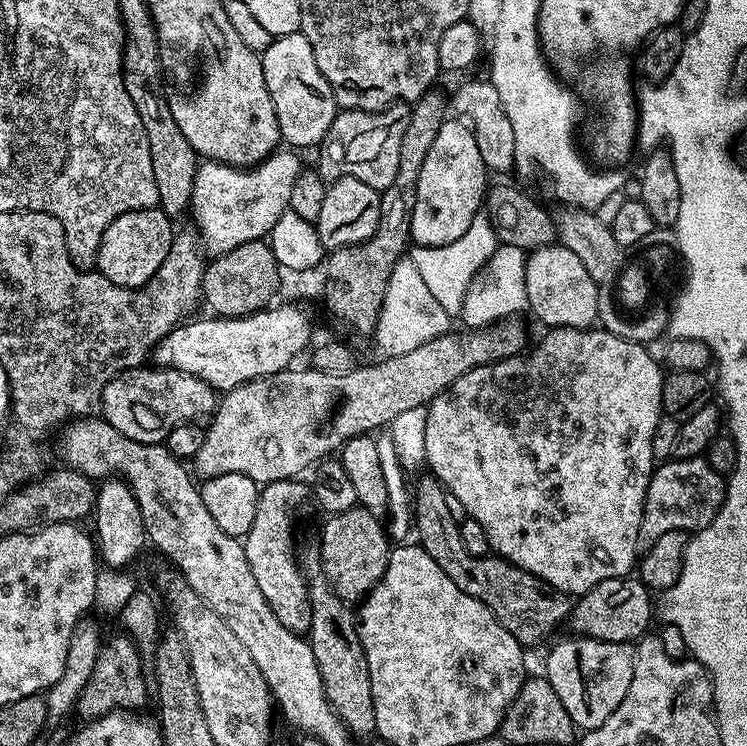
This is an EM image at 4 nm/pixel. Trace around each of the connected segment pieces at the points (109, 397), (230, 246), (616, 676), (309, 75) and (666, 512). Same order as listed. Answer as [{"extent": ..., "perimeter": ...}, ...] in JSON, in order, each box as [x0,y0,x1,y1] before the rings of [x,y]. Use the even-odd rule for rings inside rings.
[{"extent":[98,366,210,444],"perimeter":[[[159,366],[144,367],[129,368],[113,376],[104,385],[98,404],[104,407],[102,416],[111,428],[140,444],[155,444],[163,441],[179,424],[191,421],[196,412],[196,396],[209,395],[210,389],[203,380],[185,372]]]},{"extent":[190,150,302,258],"perimeter":[[[277,150],[261,160],[259,164],[247,168],[233,168],[230,164],[218,164],[214,160],[204,160],[197,163],[196,174],[192,178],[192,194],[190,197],[190,209],[192,208],[192,220],[196,223],[195,231],[200,231],[199,239],[202,248],[209,257],[215,258],[234,250],[234,246],[242,246],[251,240],[263,241],[271,233],[278,218],[284,215],[288,208],[288,199],[292,193],[292,187],[296,179],[300,177],[302,165],[295,151]]]},{"extent":[546,638,634,730],"perimeter":[[[572,638],[576,640],[560,640],[552,648],[548,658],[546,678],[552,683],[552,688],[558,694],[566,714],[570,714],[573,725],[580,730],[591,730],[602,726],[606,718],[619,706],[632,677],[632,662],[634,652],[625,644],[612,645],[605,640],[589,640],[587,638]]]},{"extent":[260,30,338,150],"perimeter":[[[297,30],[277,36],[271,43],[262,52],[260,65],[268,87],[268,97],[272,99],[272,108],[276,112],[281,141],[296,150],[308,148],[311,144],[319,145],[327,136],[338,111],[332,87],[318,70],[318,62],[303,32]]]},{"extent":[642,458,725,538],"perimeter":[[[672,458],[655,469],[648,477],[648,495],[644,501],[642,517],[643,535],[655,538],[675,532],[688,530],[692,524],[692,500],[704,500],[709,513],[715,514],[724,501],[725,481],[704,461],[704,458]]]}]

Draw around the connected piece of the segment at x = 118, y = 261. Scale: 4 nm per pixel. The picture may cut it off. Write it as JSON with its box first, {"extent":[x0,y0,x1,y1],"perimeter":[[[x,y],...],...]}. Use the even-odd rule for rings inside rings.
{"extent":[95,207,168,288],"perimeter":[[[159,207],[124,212],[104,227],[98,237],[95,271],[119,288],[141,288],[168,256],[168,220]]]}

